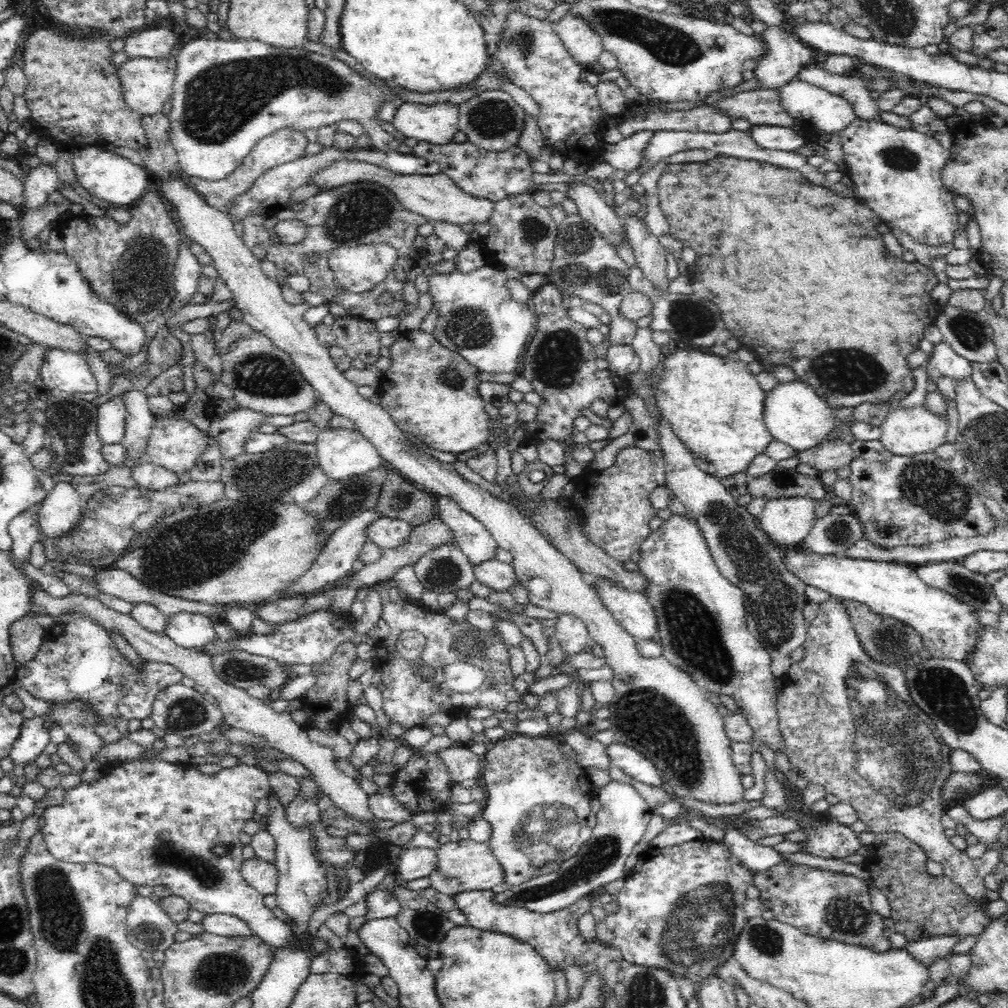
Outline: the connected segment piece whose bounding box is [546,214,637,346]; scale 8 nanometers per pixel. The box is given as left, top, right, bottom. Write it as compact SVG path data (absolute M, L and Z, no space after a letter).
M570 214L557 224L557 238L554 248L554 263L546 282L570 295L579 296L586 302L594 302L611 315L608 343L628 346L636 334L636 321L628 321L619 316L618 308L625 294L631 291L629 284L630 268L620 259L617 250L608 243L602 233L582 219L578 214Z

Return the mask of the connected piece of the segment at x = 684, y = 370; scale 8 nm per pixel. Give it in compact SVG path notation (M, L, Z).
M677 349L674 354L664 358L660 382L653 389L657 408L666 416L674 434L693 454L696 466L718 477L732 476L737 472L746 472L754 457L765 452L773 439L766 428L764 417L765 392L759 385L756 375L746 369L736 356L721 357L706 354L700 350Z

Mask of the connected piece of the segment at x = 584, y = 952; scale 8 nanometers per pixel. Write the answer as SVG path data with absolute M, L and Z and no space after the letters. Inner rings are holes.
M480 890L478 892L462 892L452 898L454 898L458 910L467 918L468 925L480 930L510 935L519 941L526 942L527 945L532 945L536 952L546 959L553 971L564 971L573 962L580 966L585 975L596 971L596 973L600 973L600 977L604 981L602 997L606 997L607 1000L610 995L616 994L614 988L622 977L619 975L623 958L622 951L606 944L594 944L580 935L578 919L586 912L590 912L590 908L592 908L586 898L580 898L571 905L568 904L562 910L540 914L522 906L498 904L493 900L496 896L496 892L492 892L492 890Z

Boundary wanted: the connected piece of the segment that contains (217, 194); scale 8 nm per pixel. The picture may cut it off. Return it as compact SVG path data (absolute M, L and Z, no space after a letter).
M278 130L273 134L267 135L265 138L259 140L258 144L250 154L244 158L244 161L238 168L234 170L227 178L223 180L204 181L197 177L188 178L191 188L206 200L214 209L221 211L230 217L231 210L227 210L226 206L232 205L233 201L245 194L263 174L268 170L276 168L276 166L284 165L286 162L293 162L304 155L308 140L303 133L290 130Z

